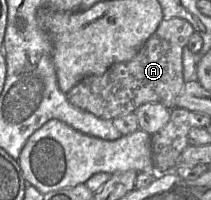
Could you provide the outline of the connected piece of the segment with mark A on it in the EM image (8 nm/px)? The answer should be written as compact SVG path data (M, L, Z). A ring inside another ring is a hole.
M163 19L134 58L112 65L102 75L83 78L66 93L68 101L106 120L133 113L146 103L161 103L170 110L176 108L176 100L185 84L182 51L194 32L192 25L184 19Z

